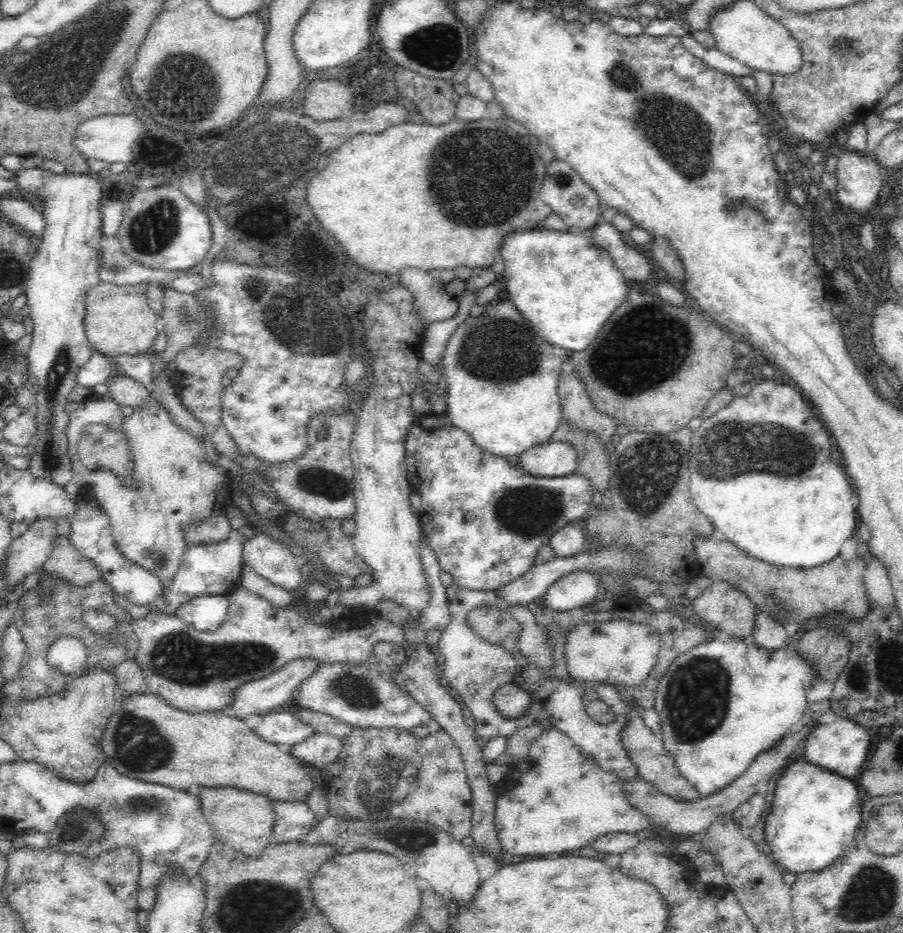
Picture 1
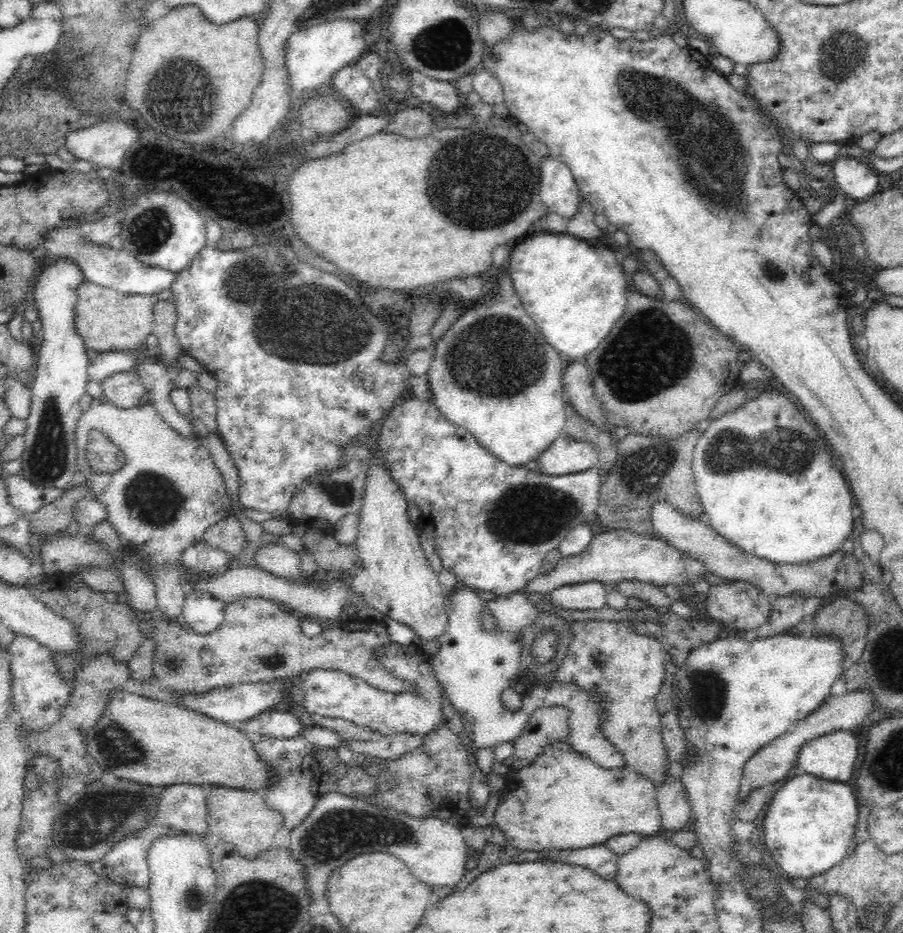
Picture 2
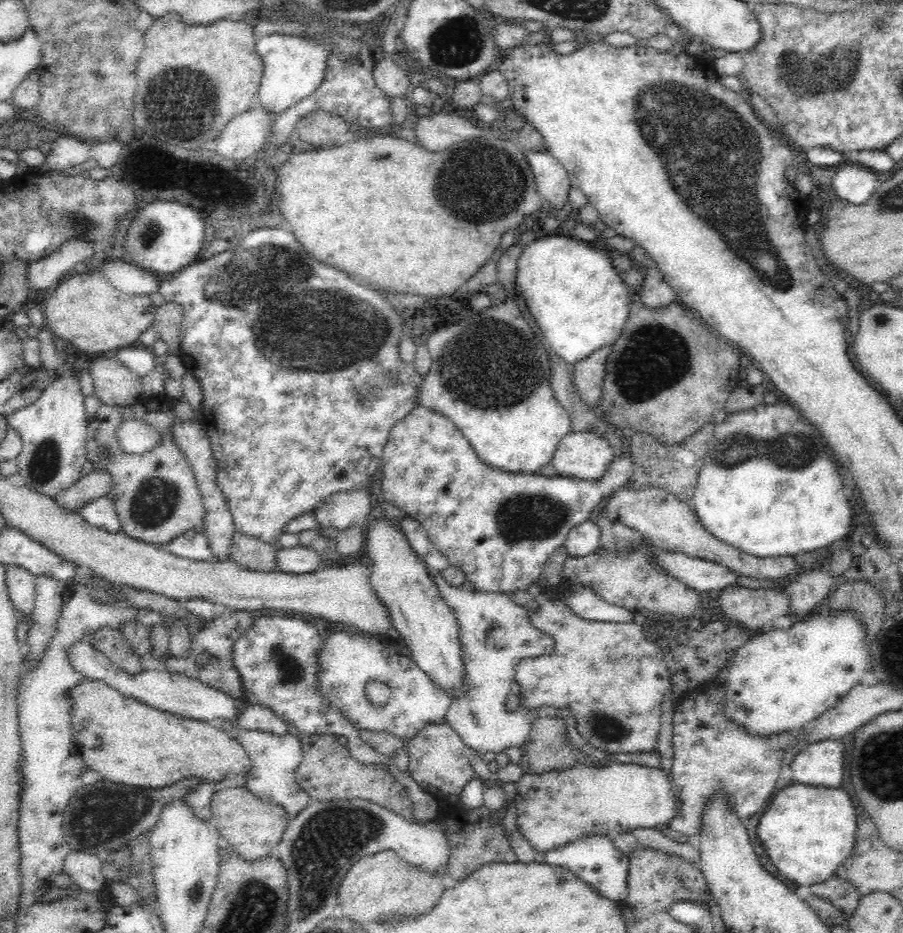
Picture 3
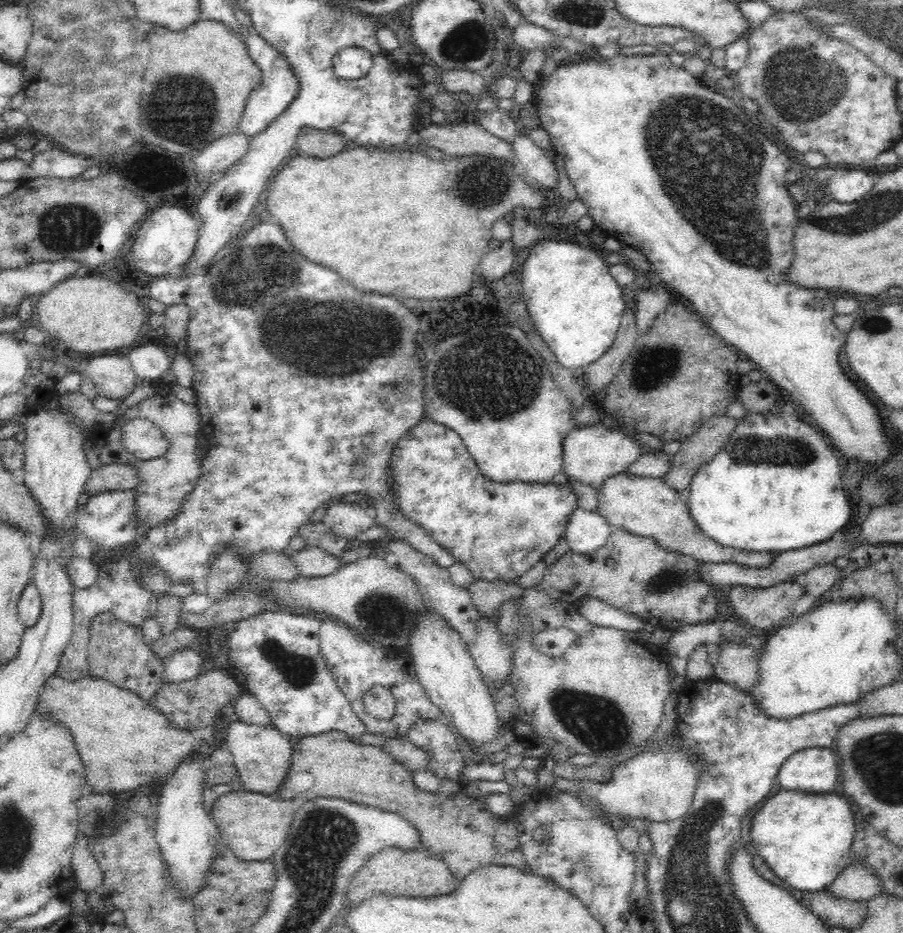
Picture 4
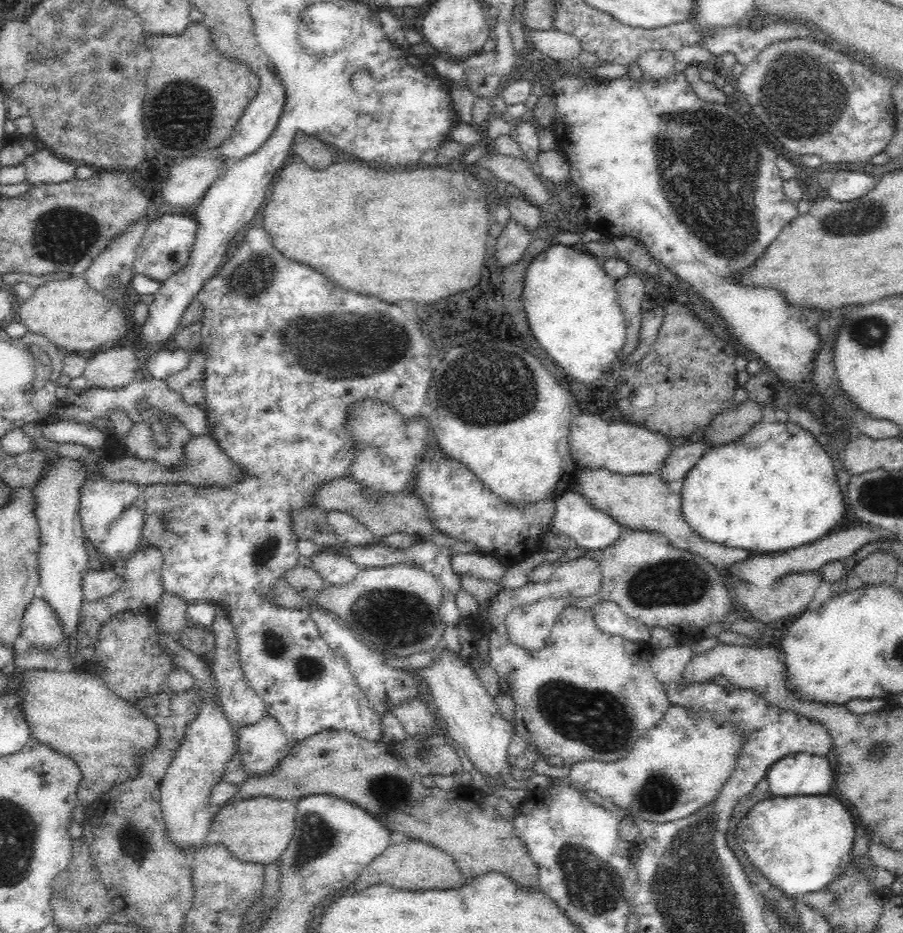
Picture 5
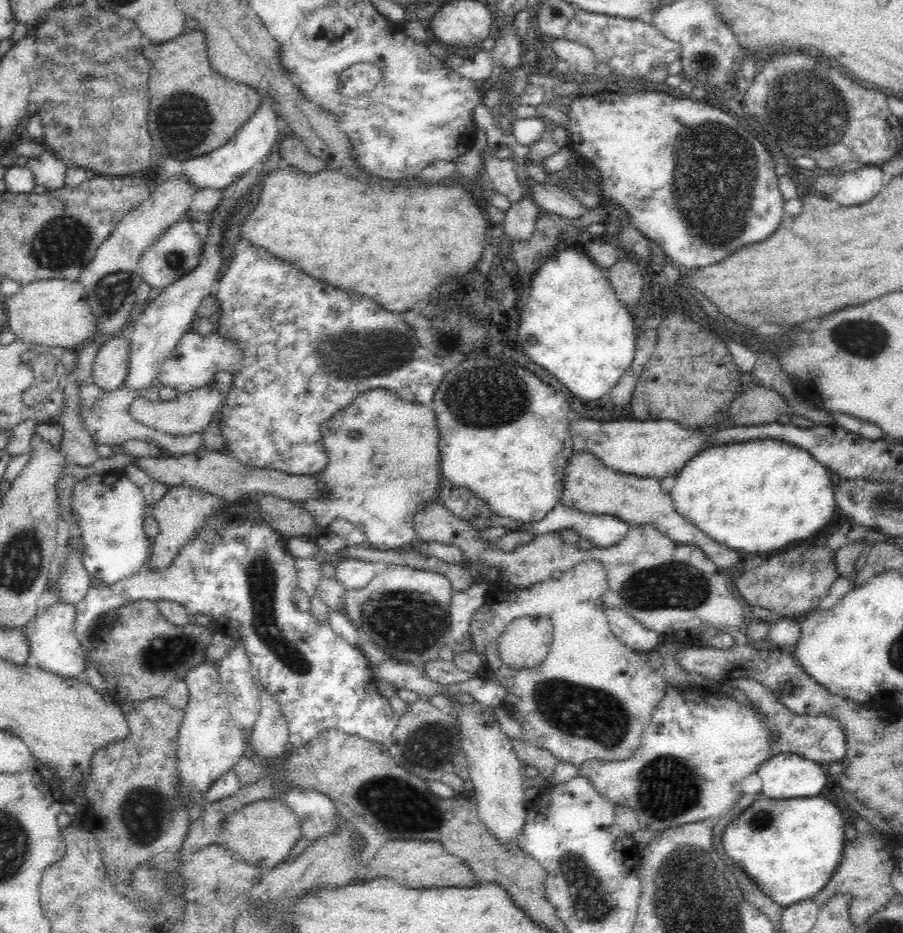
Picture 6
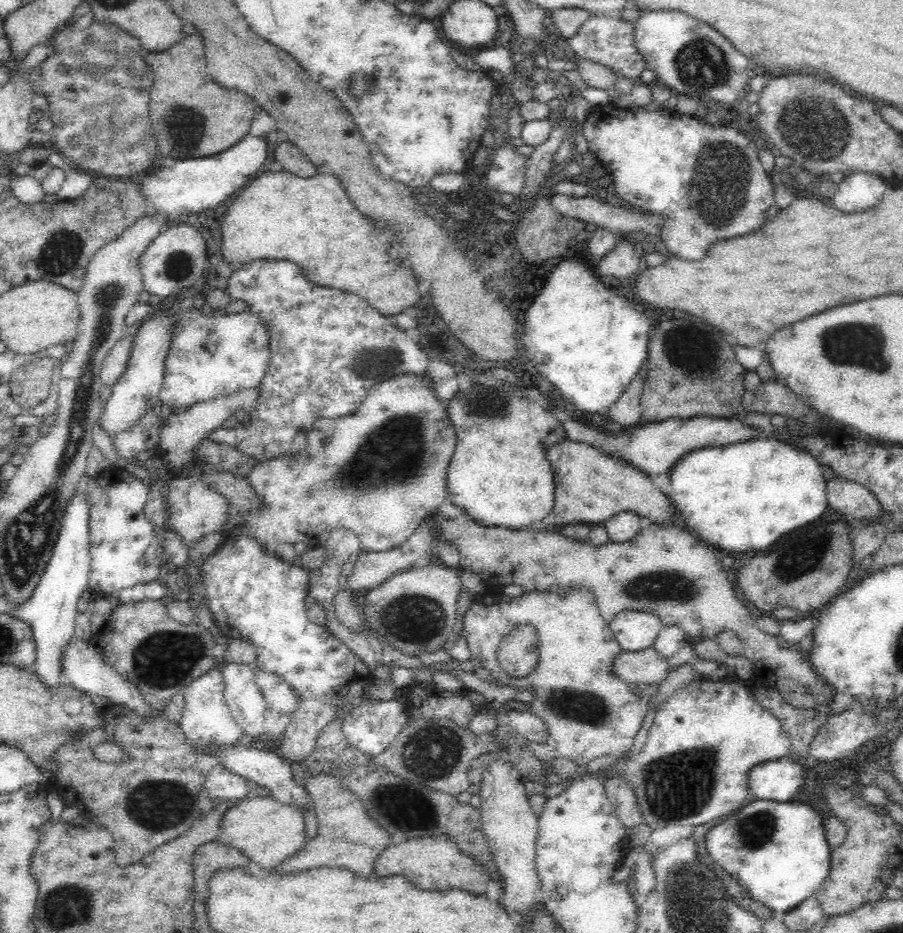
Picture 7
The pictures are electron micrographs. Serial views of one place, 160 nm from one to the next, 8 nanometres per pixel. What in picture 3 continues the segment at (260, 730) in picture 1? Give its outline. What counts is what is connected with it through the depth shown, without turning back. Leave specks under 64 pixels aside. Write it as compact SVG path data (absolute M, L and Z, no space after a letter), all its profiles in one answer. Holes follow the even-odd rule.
M251 701L242 710L240 717L237 718L237 724L241 728L258 729L264 732L273 732L274 734L284 735L291 731L291 728L286 721L282 721L268 707L258 705Z

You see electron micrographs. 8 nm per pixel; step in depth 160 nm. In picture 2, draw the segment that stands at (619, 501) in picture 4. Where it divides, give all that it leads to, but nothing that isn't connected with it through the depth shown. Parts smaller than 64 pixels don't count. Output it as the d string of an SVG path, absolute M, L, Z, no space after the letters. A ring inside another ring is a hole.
M659 499L656 504L652 504L647 516L650 517L650 524L656 537L672 545L673 548L686 552L690 557L702 561L707 572L728 581L749 581L750 584L760 588L770 600L794 593L810 597L824 596L830 599L838 594L834 592L835 590L854 590L862 584L859 560L842 549L808 562L774 563L743 551L716 533L705 519L682 514L667 500Z

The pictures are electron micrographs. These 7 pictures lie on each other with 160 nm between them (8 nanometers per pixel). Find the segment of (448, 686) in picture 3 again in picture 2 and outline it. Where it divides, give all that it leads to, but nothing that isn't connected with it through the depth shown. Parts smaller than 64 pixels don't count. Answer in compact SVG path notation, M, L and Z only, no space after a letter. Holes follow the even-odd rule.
M377 446L371 452L372 466L366 472L359 529L354 544L364 568L354 576L352 586L365 598L368 606L412 629L420 645L422 642L439 644L449 623L445 593L438 575L425 557L414 523L408 520L406 508L409 504L398 484L392 481L389 470L379 460Z

